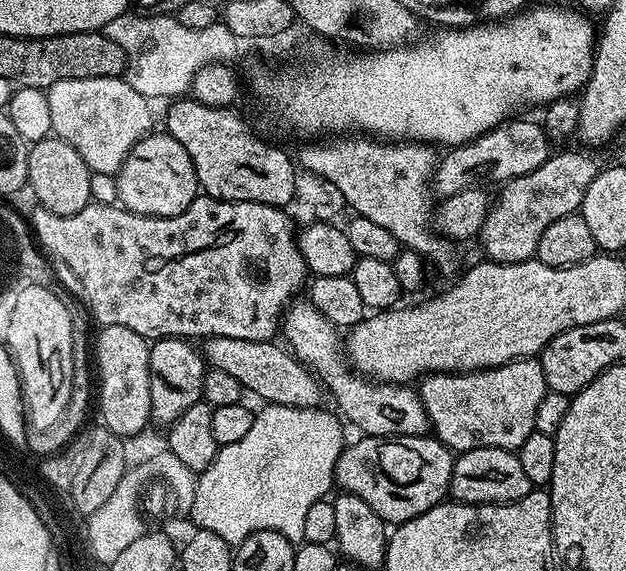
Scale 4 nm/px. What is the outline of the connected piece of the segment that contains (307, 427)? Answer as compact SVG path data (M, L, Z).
M268 404L260 408L261 411L258 409L254 413L250 430L236 444L220 447L213 463L196 475L195 500L187 512L188 517L193 517L194 527L215 532L215 536L223 536L223 540L227 540L234 548L240 546L244 538L260 530L270 530L288 542L300 543L307 511L311 504L322 501L329 489L334 489L337 461L347 445L346 427L332 409Z

